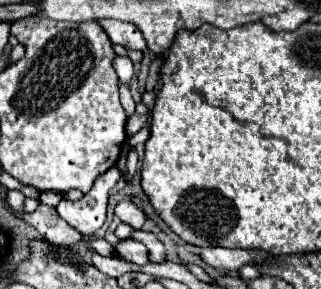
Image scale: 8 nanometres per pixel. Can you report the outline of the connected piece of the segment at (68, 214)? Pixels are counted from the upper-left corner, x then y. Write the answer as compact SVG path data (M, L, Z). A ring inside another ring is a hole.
M118 167L108 169L104 175L96 179L94 187L80 201L70 201L64 197L56 207L58 215L80 235L92 237L104 225L108 195L112 185L118 183L118 179L120 179L120 169Z

